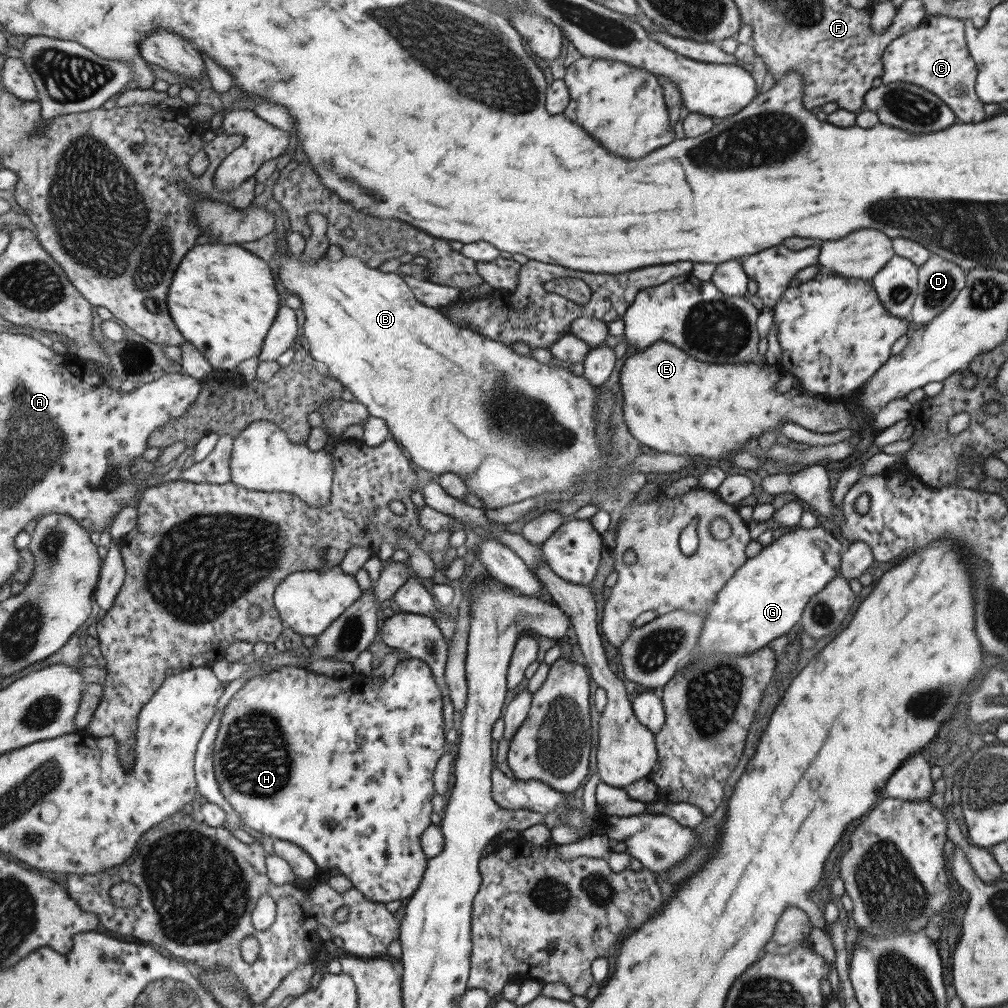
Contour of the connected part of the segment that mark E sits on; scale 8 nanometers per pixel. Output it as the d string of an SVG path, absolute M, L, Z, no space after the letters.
M658 340L645 350L636 351L627 357L622 365L619 386L622 392L623 418L629 434L653 450L688 454L691 457L701 456L709 460L727 459L738 452L744 442L754 440L762 432L775 432L779 436L784 420L816 433L832 433L842 428L858 429L854 417L849 415L841 401L814 397L799 388L777 394L773 387L780 377L775 365L768 365L764 360L709 364L695 360L669 342Z

